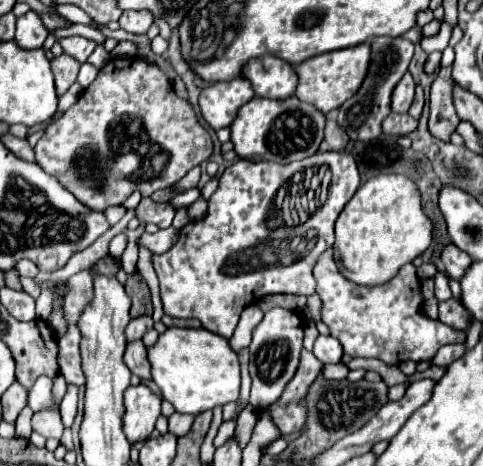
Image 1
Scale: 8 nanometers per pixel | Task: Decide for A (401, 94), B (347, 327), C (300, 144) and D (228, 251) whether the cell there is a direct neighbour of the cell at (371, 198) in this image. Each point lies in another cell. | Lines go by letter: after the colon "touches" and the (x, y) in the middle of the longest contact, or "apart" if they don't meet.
A: apart
B: touches (375, 284)
C: apart
D: touches (348, 201)

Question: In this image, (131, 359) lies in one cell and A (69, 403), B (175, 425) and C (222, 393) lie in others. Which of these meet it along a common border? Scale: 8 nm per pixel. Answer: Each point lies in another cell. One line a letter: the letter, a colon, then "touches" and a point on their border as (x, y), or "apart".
A: apart
B: apart
C: touches (149, 363)

